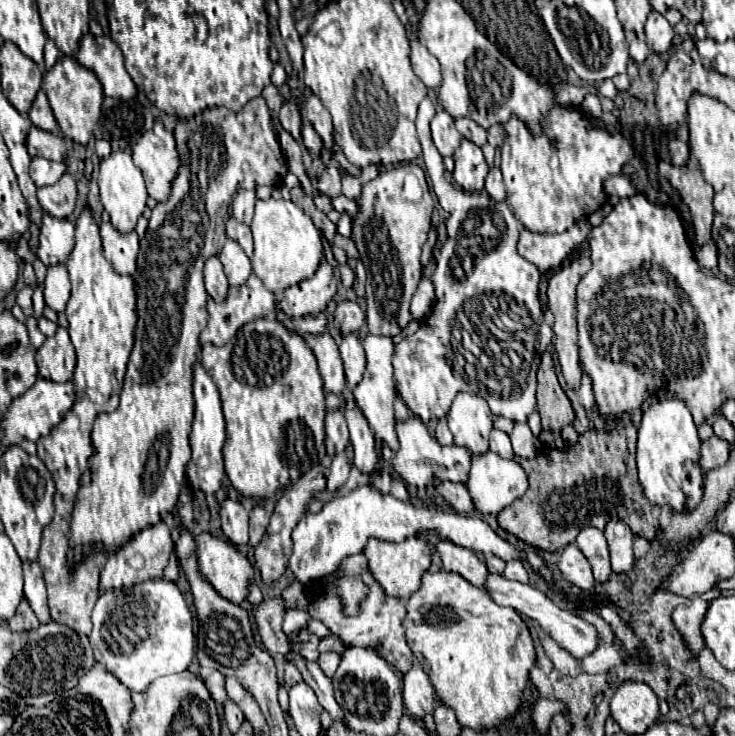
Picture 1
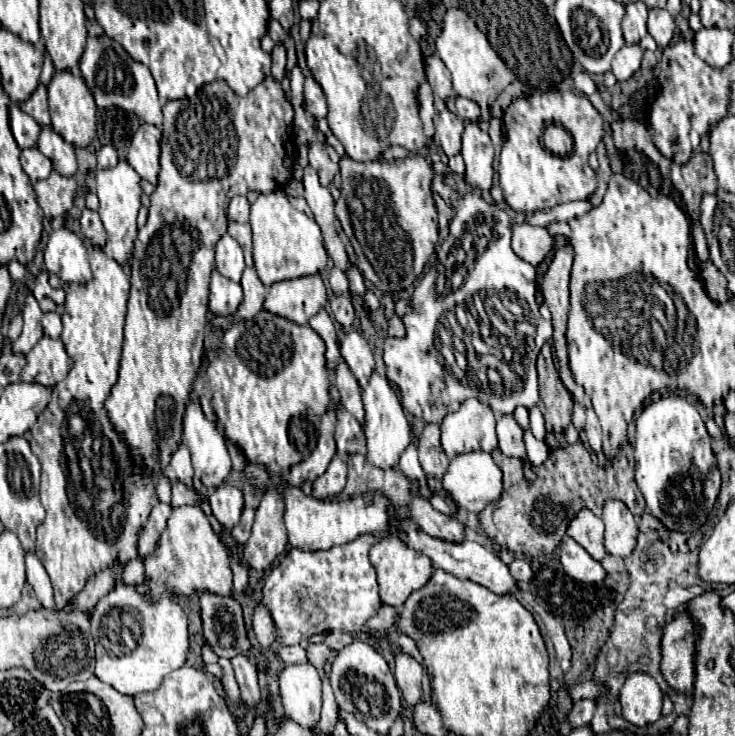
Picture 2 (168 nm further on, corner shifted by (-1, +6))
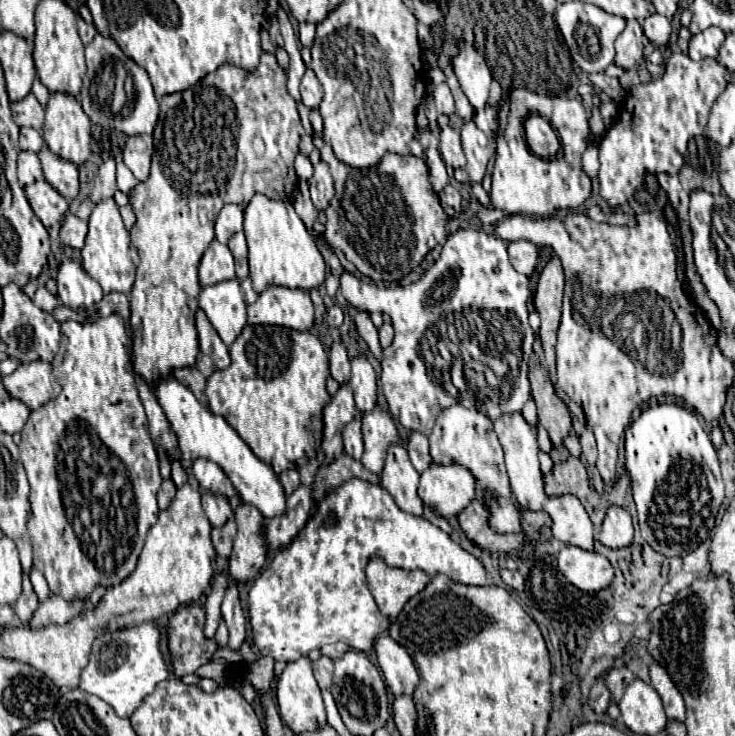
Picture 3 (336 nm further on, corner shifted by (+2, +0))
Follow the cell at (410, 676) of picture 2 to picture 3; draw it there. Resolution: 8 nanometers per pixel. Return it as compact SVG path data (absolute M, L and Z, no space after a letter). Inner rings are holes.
M389 636L377 638L375 652L387 688L395 696L403 696L403 694L411 696L419 684L419 674L409 652L405 652L405 648L401 648L401 644L397 644Z

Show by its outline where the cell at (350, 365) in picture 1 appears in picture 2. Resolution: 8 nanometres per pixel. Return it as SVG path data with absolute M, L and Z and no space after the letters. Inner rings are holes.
M350 332L340 342L340 354L348 362L360 388L364 388L368 384L372 372L374 372L374 356L372 356L370 344L362 338L362 334Z

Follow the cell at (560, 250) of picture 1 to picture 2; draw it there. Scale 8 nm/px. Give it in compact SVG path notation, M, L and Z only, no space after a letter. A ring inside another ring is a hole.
M514 224L512 226L512 250L524 262L538 266L544 256L552 250L552 236L546 228L530 226L530 224Z

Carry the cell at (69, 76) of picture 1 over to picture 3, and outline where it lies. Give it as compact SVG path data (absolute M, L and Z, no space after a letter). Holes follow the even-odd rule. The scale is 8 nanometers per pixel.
M53 92L47 108L45 108L45 126L43 126L43 140L49 146L51 152L55 152L57 156L71 160L73 164L83 164L89 156L89 144L91 144L91 120L89 116L83 112L81 102L65 92Z

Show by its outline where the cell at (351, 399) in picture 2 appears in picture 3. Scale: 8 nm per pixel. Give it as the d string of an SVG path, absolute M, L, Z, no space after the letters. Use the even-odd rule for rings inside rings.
M333 344L329 350L329 366L331 366L331 376L339 382L339 384L347 384L349 382L349 372L351 372L351 364L349 364L349 356L345 346L341 344Z

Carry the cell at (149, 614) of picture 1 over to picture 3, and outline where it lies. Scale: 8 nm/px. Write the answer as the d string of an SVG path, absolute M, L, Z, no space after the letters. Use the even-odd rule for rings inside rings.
M145 622L133 628L105 632L95 638L93 652L87 668L81 674L79 688L99 696L113 706L117 716L129 718L149 692L169 676L167 664L161 654L161 632L155 622Z

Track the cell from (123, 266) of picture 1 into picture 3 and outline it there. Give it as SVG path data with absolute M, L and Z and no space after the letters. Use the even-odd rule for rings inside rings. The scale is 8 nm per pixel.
M67 214L63 224L61 224L61 232L59 232L59 240L65 244L65 246L71 246L71 248L77 248L81 250L85 246L85 236L87 236L89 228L87 228L87 222L77 218L75 214Z

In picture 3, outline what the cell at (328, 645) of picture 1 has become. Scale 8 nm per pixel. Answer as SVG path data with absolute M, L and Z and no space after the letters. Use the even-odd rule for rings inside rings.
M337 642L337 644L323 646L323 648L321 648L321 654L323 654L323 656L329 656L331 660L335 660L335 658L343 656L347 650L349 650L349 646L347 646L347 644L343 644L343 642Z

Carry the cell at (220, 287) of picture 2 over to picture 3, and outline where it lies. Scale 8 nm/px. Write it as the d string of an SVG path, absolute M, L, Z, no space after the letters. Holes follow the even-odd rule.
M237 280L205 286L199 294L199 308L207 314L221 340L229 346L247 324L243 292Z

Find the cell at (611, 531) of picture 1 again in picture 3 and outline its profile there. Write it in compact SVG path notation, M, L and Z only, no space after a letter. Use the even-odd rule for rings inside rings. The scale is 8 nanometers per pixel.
M611 506L607 510L607 516L599 532L599 542L613 550L625 548L633 542L633 524L631 524L631 516L627 510L619 506Z

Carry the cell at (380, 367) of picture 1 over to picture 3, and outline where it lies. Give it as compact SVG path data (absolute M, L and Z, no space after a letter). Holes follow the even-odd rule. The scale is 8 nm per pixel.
M375 404L371 412L363 414L361 424L363 424L361 430L365 442L365 452L361 462L373 474L381 474L381 468L385 466L385 452L389 450L389 446L401 442L397 424L391 418L391 414L379 404Z

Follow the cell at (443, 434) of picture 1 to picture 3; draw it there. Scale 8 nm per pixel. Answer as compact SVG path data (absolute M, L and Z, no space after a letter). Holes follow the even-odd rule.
M413 432L409 436L409 444L407 444L407 450L409 450L409 458L411 458L411 464L415 466L417 472L425 472L425 468L429 468L433 464L431 456L429 456L429 438L421 432Z

